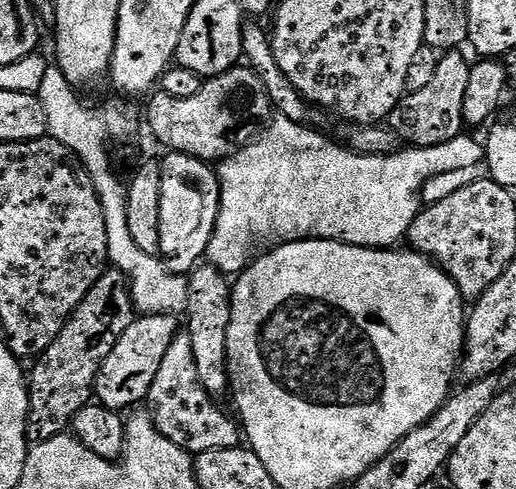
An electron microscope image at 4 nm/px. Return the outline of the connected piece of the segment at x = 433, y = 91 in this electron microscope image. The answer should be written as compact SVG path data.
M450 50L446 56L434 68L430 81L423 88L411 91L402 97L396 110L392 110L388 121L388 128L397 136L399 141L416 148L427 148L428 146L440 146L440 142L448 142L452 138L463 135L464 132L464 94L468 94L468 74L470 73L471 61L466 61L465 51Z

